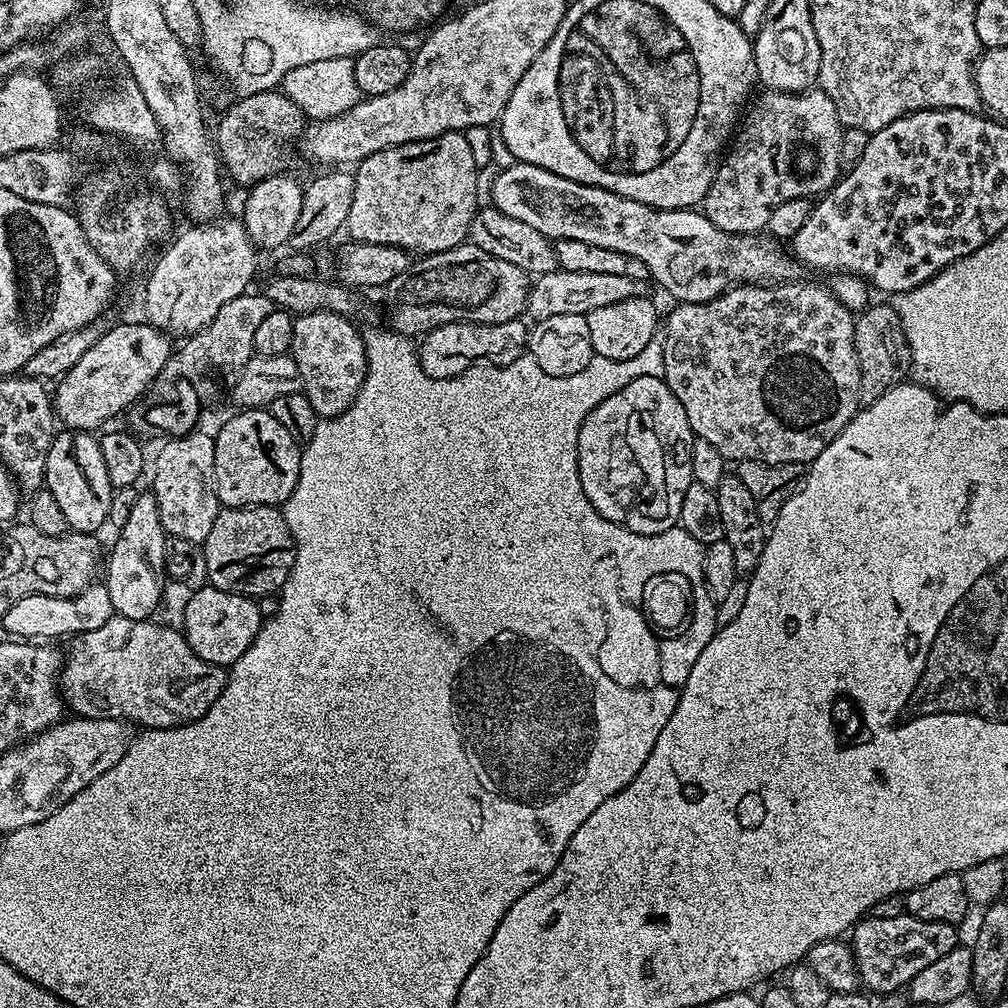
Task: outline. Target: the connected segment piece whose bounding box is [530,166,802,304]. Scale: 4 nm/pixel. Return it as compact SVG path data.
M531 166L530 174L532 174L532 215L530 221L534 230L538 230L542 235L548 237L552 242L557 240L577 240L578 242L590 242L590 246L606 246L606 250L618 250L622 254L630 254L634 258L638 258L642 262L646 262L646 270L649 277L653 281L655 279L670 295L673 301L681 304L701 304L707 300L712 300L715 296L720 296L723 292L727 292L733 286L742 284L762 284L765 282L792 282L797 279L796 276L802 272L802 265L791 251L781 241L777 240L771 234L737 234L727 232L726 230L718 230L718 226L714 226L700 210L673 210L671 208L652 208L649 204L642 202L634 202L634 198L626 198L622 194L614 194L605 188L595 188L592 184L579 184L577 180L570 178L562 178L558 174L554 174L550 170L542 170L542 166Z

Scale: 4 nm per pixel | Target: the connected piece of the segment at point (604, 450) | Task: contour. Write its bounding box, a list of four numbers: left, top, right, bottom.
[578,376,692,536]

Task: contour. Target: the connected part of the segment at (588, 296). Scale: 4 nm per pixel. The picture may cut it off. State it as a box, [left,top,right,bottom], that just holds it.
[523,270,648,322]

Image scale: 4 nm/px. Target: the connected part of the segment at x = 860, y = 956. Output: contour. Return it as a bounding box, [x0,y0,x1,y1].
[850,915,958,993]

